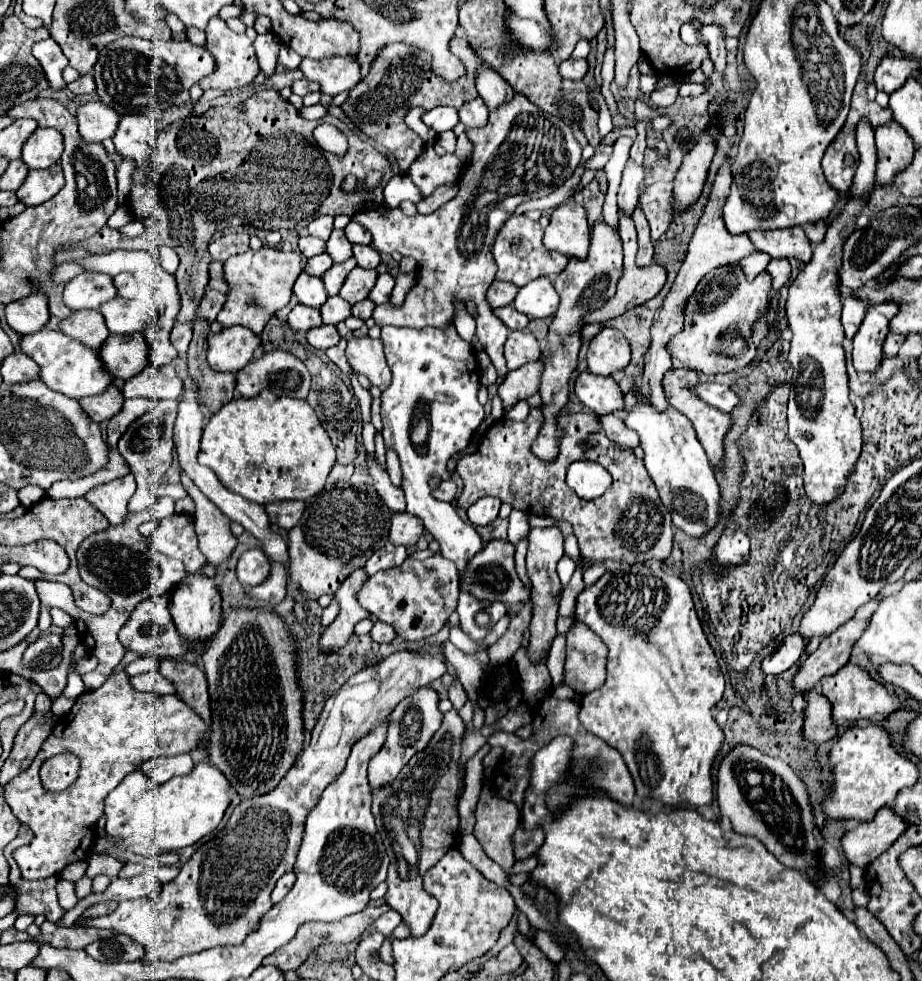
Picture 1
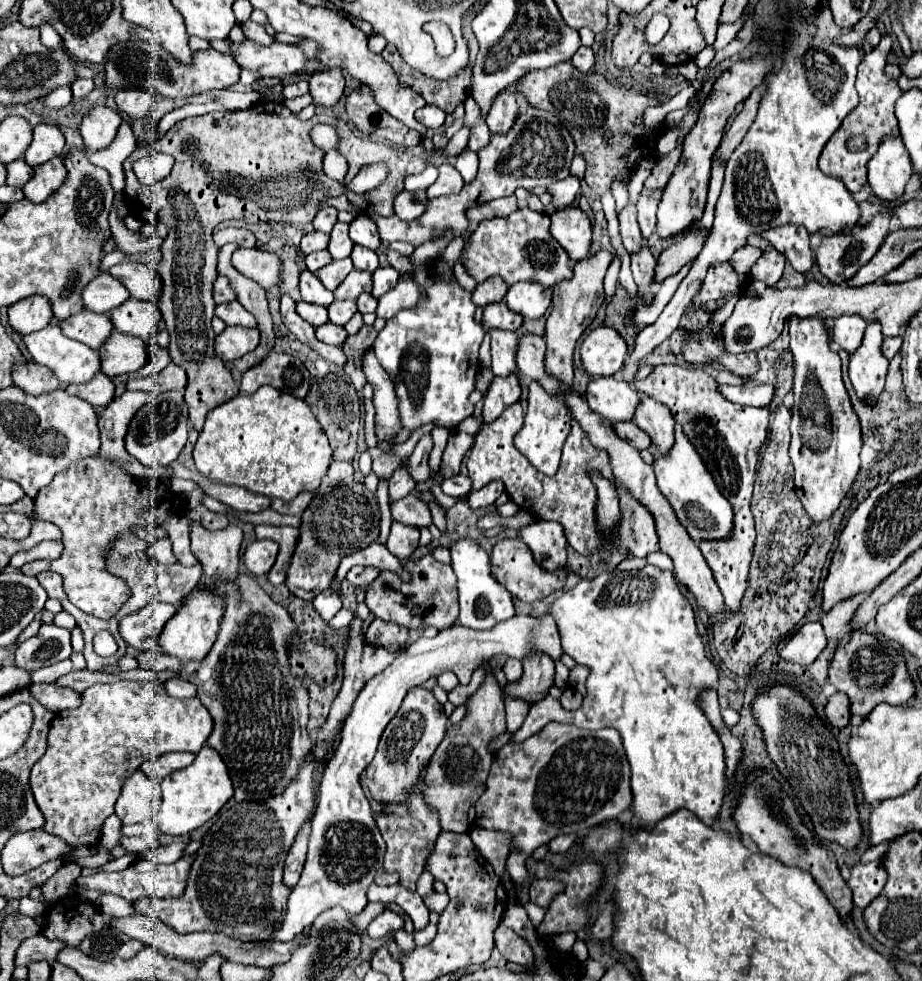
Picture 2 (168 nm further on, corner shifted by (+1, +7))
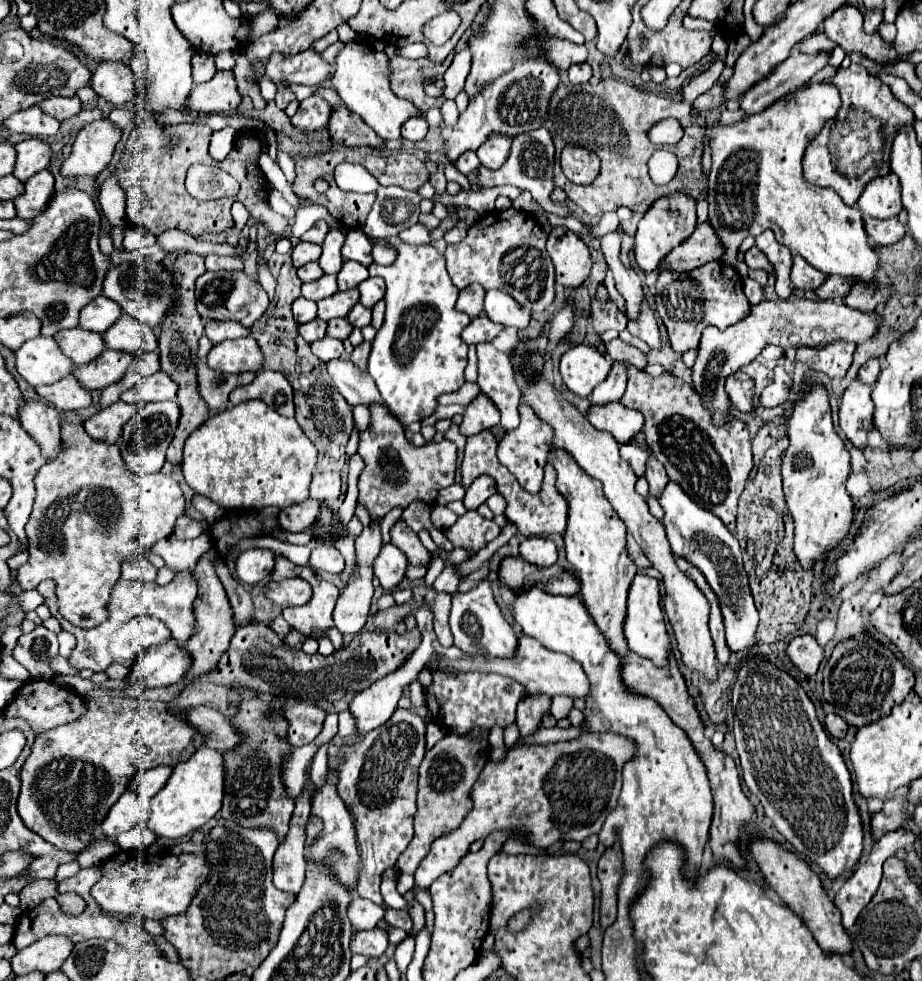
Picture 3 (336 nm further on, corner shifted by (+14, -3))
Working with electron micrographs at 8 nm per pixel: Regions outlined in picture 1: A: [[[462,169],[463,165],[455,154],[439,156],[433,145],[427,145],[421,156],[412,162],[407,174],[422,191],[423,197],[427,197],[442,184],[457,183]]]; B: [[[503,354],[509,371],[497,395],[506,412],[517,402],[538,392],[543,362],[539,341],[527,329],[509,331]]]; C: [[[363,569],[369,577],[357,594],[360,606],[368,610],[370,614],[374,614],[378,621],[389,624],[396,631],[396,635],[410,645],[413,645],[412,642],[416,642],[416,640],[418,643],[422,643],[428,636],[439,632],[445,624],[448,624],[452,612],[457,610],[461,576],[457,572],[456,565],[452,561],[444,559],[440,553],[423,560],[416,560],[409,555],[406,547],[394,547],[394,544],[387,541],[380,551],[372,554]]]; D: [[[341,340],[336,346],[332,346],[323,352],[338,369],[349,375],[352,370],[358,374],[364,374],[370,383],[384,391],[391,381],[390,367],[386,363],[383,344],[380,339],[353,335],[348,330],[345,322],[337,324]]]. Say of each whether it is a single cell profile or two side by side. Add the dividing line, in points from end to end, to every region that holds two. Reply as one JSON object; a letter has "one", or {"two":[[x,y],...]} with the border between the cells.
{"A":"one","B":{"two":[[540,359],[524,363],[509,371]]},"C":{"two":[[409,555],[395,567],[380,569],[369,576]]},"D":{"two":[[341,337],[343,336],[346,339],[344,355],[352,369]]}}

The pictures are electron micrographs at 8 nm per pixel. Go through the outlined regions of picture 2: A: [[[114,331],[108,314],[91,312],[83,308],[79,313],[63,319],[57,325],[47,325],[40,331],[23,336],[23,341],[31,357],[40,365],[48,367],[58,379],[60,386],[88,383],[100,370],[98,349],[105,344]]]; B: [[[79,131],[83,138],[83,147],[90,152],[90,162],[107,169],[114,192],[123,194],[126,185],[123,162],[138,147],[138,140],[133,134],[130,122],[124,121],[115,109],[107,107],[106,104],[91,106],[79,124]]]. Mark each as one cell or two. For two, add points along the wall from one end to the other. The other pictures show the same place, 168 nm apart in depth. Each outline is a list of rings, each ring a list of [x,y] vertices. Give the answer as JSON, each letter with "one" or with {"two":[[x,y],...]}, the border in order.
{"A":{"two":[[59,327],[70,338],[79,340],[92,349],[97,350]]},"B":{"two":[[123,120],[118,126],[113,140],[107,146],[90,152]]}}

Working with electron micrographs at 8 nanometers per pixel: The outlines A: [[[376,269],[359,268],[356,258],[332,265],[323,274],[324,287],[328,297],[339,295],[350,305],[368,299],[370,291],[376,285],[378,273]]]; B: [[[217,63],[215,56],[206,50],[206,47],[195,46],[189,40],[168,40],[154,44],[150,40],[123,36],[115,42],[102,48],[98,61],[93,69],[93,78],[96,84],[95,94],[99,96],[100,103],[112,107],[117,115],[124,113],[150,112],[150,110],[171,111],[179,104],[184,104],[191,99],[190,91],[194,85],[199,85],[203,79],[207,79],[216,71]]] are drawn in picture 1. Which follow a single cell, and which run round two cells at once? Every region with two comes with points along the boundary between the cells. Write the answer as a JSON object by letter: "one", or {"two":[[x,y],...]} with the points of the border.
{"A":{"two":[[357,265],[346,276],[339,288],[339,294]]},"B":"one"}

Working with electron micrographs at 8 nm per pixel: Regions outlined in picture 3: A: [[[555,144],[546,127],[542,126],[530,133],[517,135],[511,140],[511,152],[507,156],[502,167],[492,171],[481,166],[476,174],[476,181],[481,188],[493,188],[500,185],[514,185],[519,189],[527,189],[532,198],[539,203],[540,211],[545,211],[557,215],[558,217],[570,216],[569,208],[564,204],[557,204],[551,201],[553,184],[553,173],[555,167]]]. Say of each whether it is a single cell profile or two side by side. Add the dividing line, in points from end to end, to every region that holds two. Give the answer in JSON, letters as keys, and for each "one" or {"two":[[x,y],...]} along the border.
{"A":"one"}

